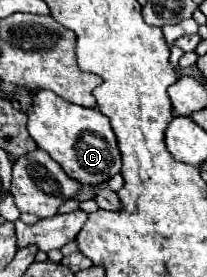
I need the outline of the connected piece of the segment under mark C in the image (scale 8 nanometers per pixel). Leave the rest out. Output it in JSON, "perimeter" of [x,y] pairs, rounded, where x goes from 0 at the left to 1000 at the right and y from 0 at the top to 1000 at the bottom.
{"perimeter":[[[184,321],[145,336],[145,350],[155,379],[126,401],[135,480],[174,523],[319,617],[319,632],[357,639],[396,668],[464,668],[580,625],[580,545],[522,422],[454,386],[377,386],[222,321]]]}

